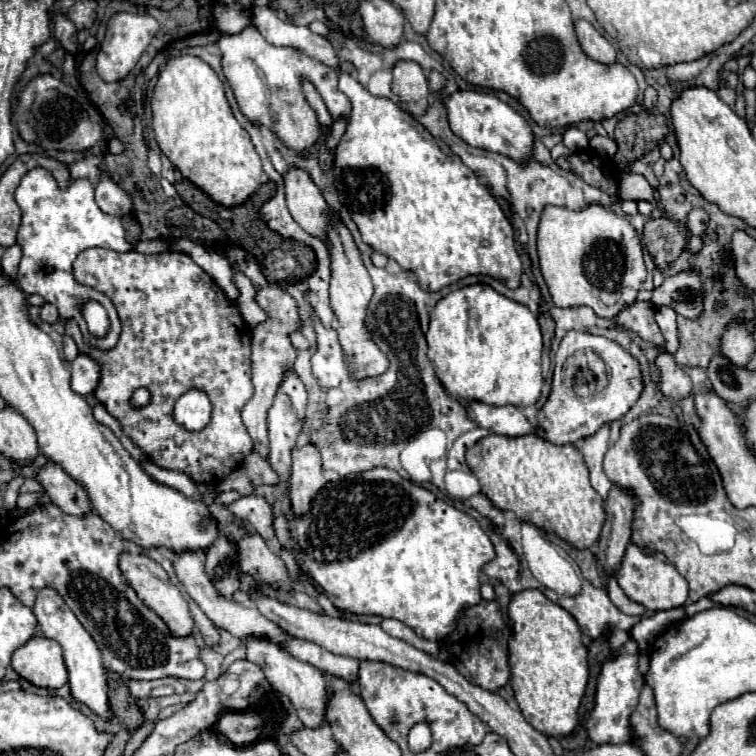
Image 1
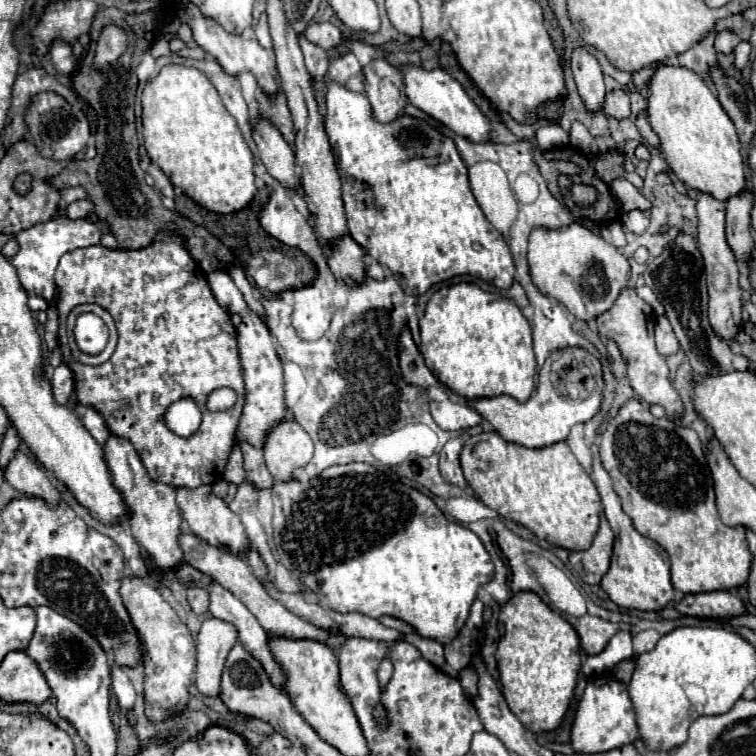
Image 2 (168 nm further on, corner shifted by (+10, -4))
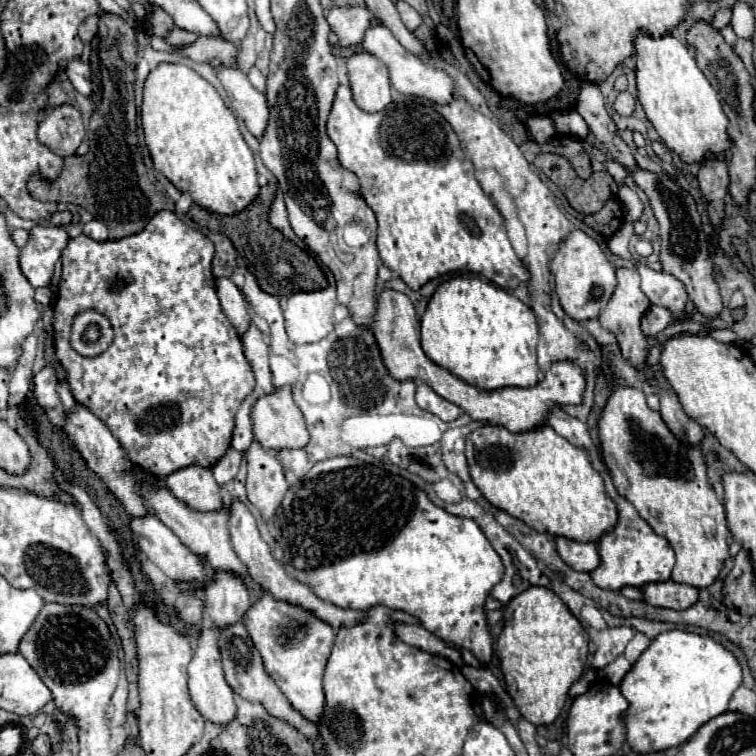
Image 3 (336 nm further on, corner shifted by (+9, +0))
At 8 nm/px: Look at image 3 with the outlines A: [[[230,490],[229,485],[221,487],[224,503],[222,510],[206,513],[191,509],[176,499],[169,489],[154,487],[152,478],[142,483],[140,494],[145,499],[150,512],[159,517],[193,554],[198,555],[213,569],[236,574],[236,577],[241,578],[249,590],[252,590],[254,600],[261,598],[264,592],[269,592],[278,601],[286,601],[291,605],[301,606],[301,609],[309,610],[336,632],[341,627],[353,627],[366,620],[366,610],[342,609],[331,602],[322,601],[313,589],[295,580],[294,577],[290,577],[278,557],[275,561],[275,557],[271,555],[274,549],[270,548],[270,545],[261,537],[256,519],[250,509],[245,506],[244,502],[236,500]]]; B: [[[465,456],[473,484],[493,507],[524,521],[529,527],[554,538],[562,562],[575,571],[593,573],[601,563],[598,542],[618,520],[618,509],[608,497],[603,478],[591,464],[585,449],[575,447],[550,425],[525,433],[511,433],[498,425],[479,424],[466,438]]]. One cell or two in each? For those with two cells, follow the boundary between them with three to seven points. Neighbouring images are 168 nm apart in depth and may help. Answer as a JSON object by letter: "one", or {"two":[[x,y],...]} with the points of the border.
{"A":{"two":[[235,499],[228,508],[229,540],[248,574],[264,591]]},"B":{"two":[[553,537],[564,536],[572,540],[597,542]]}}

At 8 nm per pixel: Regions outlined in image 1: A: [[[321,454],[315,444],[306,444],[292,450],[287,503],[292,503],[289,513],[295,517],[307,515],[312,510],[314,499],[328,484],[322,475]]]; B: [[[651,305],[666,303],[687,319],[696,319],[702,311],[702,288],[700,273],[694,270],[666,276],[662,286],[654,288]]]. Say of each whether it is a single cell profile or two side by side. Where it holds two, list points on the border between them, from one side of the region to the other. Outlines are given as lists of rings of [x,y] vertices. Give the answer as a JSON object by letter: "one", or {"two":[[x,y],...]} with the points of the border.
{"A":"one","B":"one"}

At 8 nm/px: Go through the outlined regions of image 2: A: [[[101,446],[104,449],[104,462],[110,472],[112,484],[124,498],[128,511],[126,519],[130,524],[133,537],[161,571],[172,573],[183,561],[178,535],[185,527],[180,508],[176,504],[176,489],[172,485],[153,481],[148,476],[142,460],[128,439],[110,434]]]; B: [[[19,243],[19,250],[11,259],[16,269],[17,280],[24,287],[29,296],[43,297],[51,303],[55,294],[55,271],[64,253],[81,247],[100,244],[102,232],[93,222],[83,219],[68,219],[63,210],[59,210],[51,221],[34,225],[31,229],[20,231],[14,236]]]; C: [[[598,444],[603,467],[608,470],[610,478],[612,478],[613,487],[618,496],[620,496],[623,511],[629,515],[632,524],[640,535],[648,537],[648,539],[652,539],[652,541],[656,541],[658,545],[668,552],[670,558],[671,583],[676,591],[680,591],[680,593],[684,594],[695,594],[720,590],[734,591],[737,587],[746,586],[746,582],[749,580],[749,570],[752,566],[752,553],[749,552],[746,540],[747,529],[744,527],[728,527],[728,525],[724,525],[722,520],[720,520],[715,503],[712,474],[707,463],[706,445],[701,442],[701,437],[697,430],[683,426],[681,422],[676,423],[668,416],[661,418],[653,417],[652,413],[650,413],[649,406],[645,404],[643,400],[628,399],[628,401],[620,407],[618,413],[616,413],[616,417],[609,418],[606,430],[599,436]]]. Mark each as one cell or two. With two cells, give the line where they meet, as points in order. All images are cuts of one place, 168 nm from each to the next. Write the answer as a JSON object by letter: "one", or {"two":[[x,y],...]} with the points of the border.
{"A":"one","B":"one","C":"one"}

